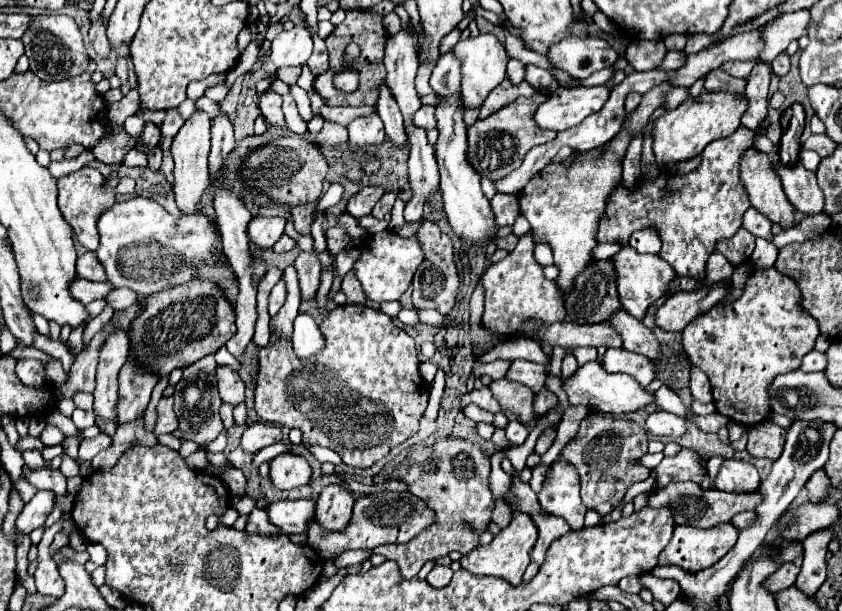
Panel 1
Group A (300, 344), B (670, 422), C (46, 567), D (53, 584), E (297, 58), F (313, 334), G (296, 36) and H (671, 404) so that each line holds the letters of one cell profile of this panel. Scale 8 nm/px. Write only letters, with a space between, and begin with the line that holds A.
A F
B
C D
E G
H

